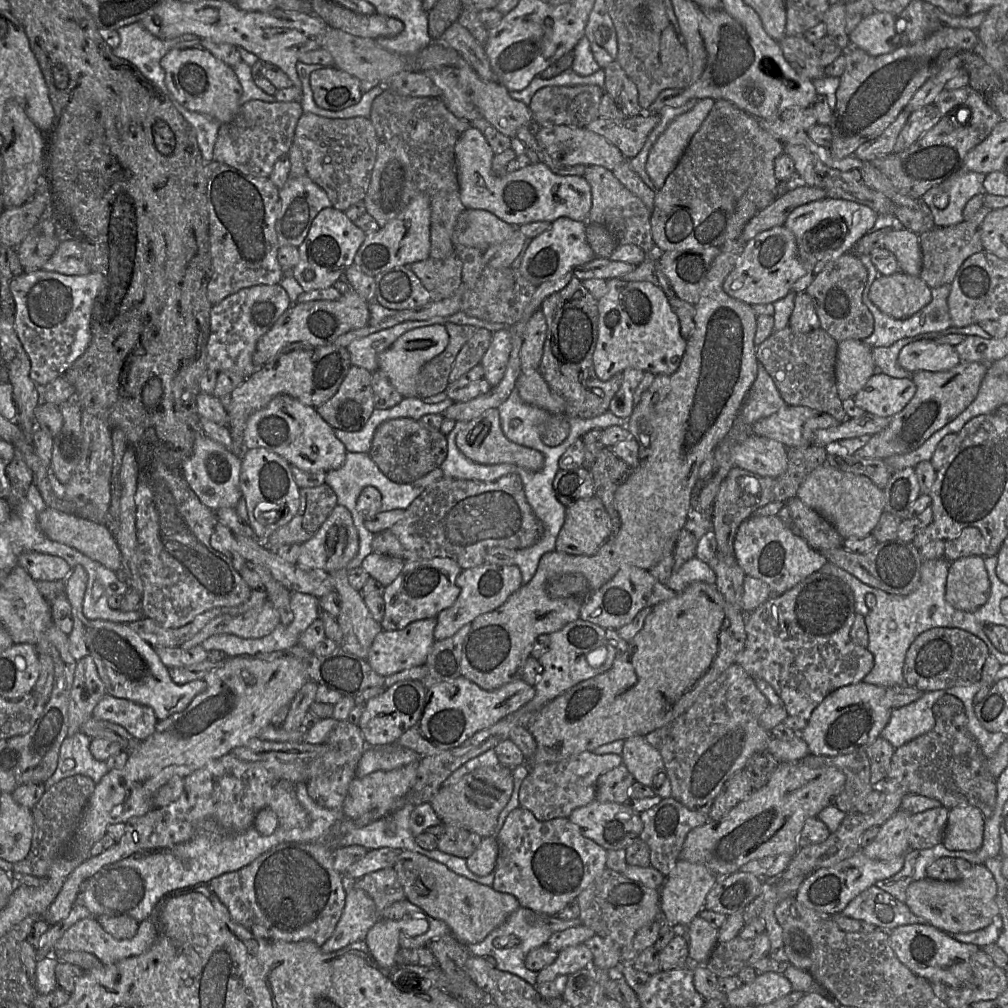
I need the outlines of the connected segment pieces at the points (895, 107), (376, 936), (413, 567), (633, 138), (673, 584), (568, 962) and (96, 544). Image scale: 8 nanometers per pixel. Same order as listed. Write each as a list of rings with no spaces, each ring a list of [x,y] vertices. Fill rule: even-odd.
[[[943,28],[914,44],[895,51],[871,56],[864,50],[845,50],[846,66],[836,91],[836,106],[829,127],[832,141],[829,151],[837,159],[855,155],[857,148],[878,138],[905,109],[914,94],[935,76],[950,58],[962,51],[977,50],[977,31],[968,28]]]
[[[383,919],[368,931],[365,942],[370,954],[383,968],[393,969],[400,949],[397,921]]]
[[[449,558],[405,561],[401,573],[384,588],[382,630],[401,630],[414,621],[436,617],[439,612],[452,606],[460,594],[456,579],[461,572],[462,568]]]
[[[642,112],[625,119],[596,118],[586,127],[616,146],[625,158],[635,157],[659,122],[659,114]]]
[[[695,556],[671,574],[666,586],[678,594],[694,582],[716,583],[712,568]]]
[[[584,944],[567,947],[558,952],[555,961],[537,974],[537,984],[551,982],[558,976],[569,976],[583,968],[591,967],[593,954]]]
[[[46,507],[39,513],[38,523],[42,532],[50,540],[68,545],[114,572],[121,569],[119,547],[114,535],[105,524],[95,523],[50,507]]]

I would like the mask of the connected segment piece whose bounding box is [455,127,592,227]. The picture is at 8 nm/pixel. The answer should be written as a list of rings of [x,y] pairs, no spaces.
[[[469,127],[455,145],[459,196],[466,209],[487,210],[502,221],[520,227],[532,222],[553,223],[560,217],[567,217],[579,222],[587,222],[592,207],[592,193],[588,181],[583,176],[558,175],[545,164],[530,164],[525,168],[517,169],[506,176],[497,176],[492,170],[494,152],[484,135],[474,127]]]

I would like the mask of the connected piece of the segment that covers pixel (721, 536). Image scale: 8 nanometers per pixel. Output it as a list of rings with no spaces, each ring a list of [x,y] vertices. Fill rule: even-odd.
[[[809,445],[787,450],[787,469],[777,477],[759,476],[734,466],[721,482],[712,512],[712,530],[717,541],[717,555],[734,556],[734,539],[740,524],[755,510],[771,502],[786,503],[796,497],[803,480],[814,469],[826,462],[828,452],[825,446]]]

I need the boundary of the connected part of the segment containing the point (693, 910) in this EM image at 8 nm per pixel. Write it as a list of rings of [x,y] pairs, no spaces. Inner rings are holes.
[[[679,859],[659,889],[664,922],[687,927],[704,909],[706,896],[717,879],[704,865]]]

